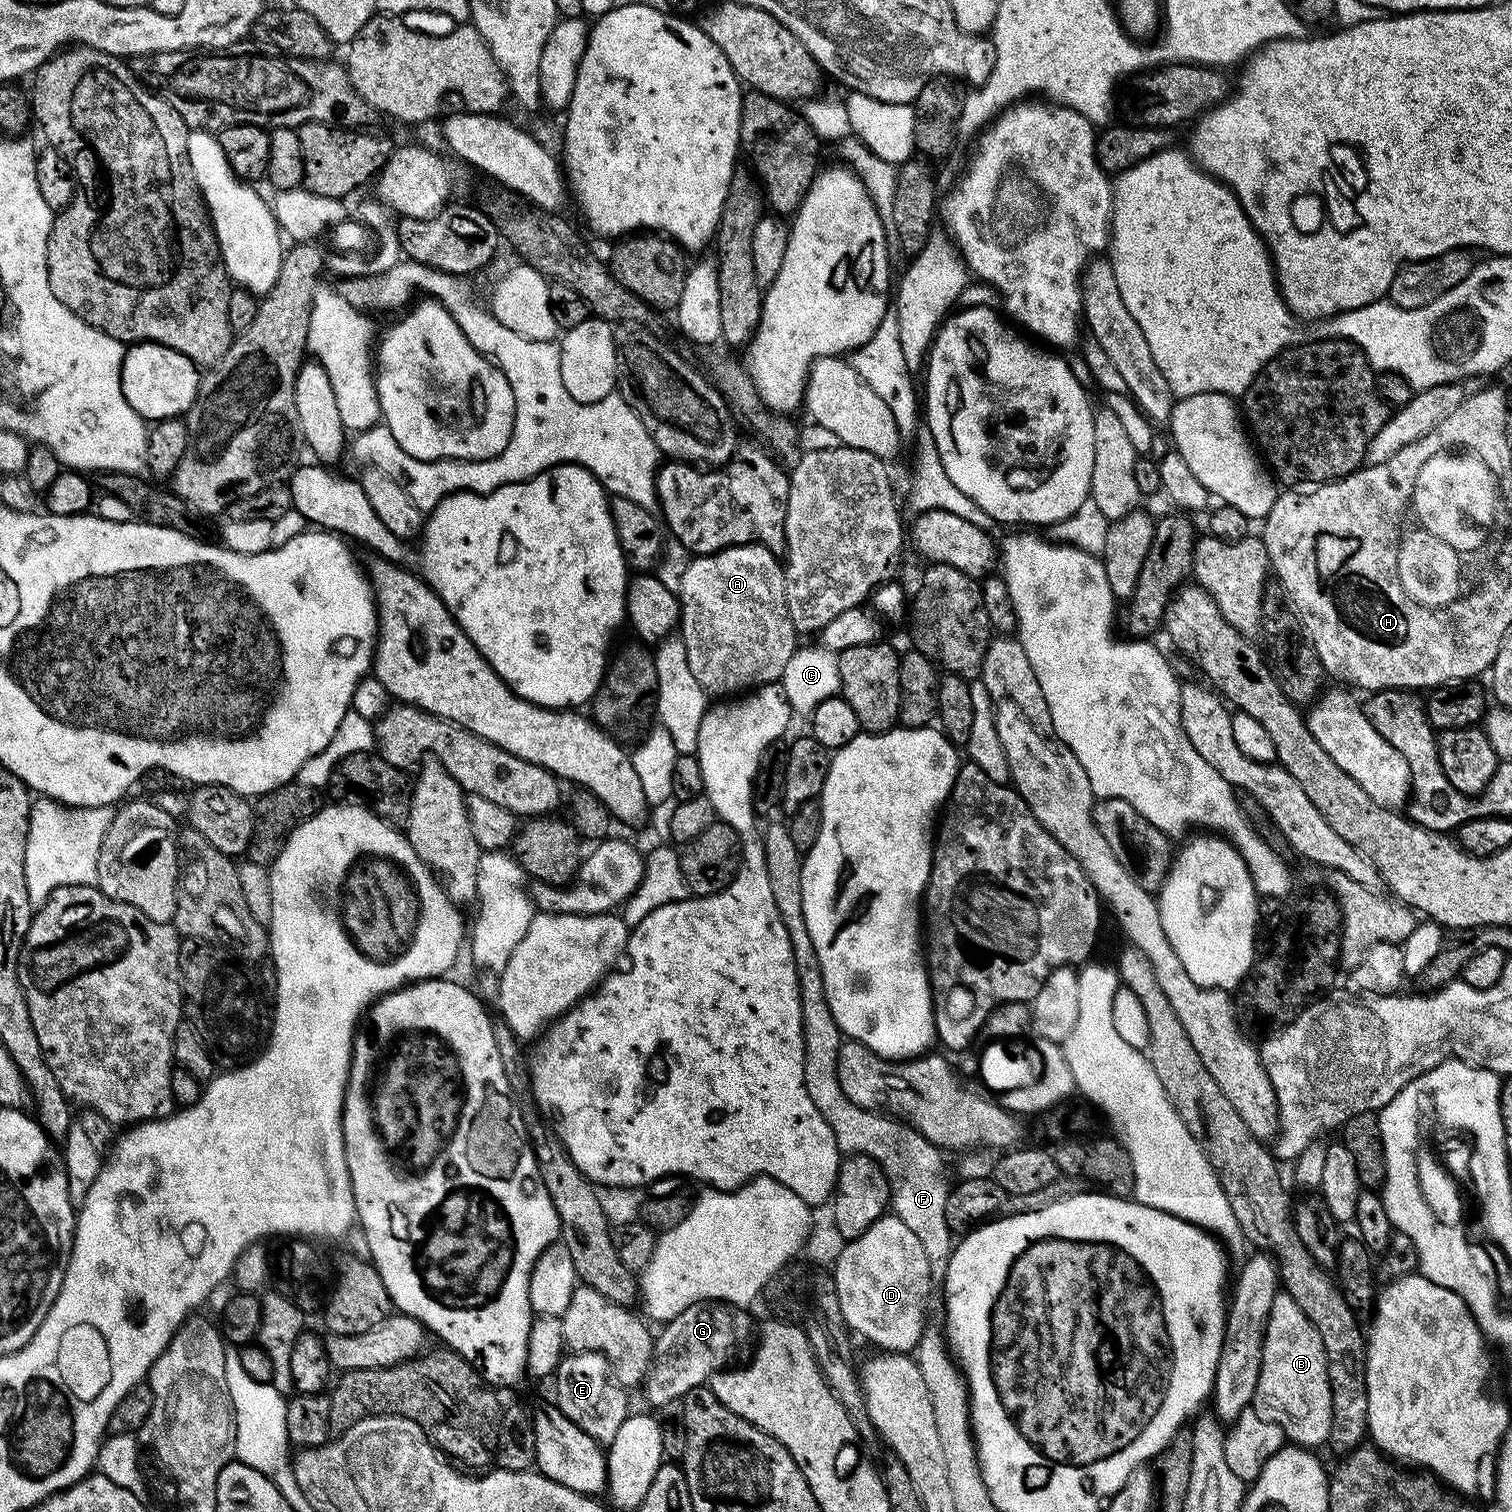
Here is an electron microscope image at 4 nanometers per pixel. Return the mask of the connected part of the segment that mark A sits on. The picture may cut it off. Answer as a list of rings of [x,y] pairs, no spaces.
[[[733,544],[721,552],[689,559],[685,573],[681,575],[678,595],[678,635],[685,642],[691,673],[708,694],[728,698],[761,684],[775,684],[783,677],[786,662],[790,662],[797,650],[798,633],[790,622],[784,566],[777,553],[771,552],[764,544]]]

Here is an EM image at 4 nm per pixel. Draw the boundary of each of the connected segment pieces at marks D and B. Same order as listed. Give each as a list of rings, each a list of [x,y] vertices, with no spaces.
[[[896,1215],[881,1216],[866,1234],[845,1243],[834,1265],[834,1279],[844,1321],[855,1335],[865,1336],[886,1352],[915,1353],[934,1283],[926,1252],[913,1230]]]
[[[1280,1290],[1270,1305],[1269,1316],[1265,1320],[1262,1346],[1262,1370],[1258,1374],[1258,1390],[1254,1390],[1251,1411],[1256,1412],[1266,1422],[1274,1422],[1284,1431],[1285,1437],[1293,1445],[1309,1450],[1327,1445],[1332,1425],[1332,1391],[1328,1377],[1328,1359],[1322,1346],[1322,1334],[1314,1330],[1314,1322],[1302,1314],[1302,1306],[1294,1302],[1288,1293]]]

